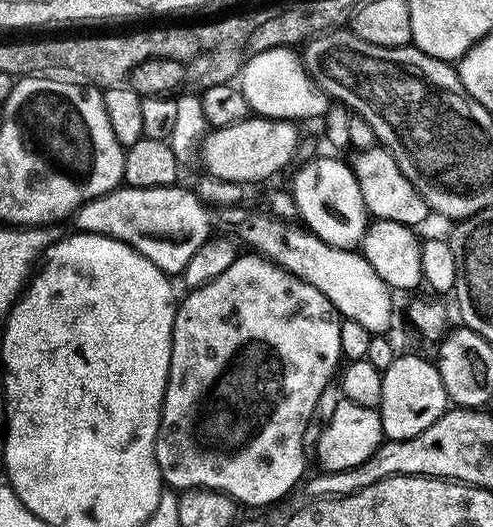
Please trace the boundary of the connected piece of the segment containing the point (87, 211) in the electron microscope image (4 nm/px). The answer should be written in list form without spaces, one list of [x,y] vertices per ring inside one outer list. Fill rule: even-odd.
[[[121,186],[113,192],[102,194],[93,200],[87,200],[77,212],[70,217],[71,227],[78,232],[89,232],[90,234],[102,234],[110,238],[118,238],[136,250],[158,270],[168,273],[169,277],[176,278],[183,273],[184,268],[194,257],[195,252],[204,243],[211,240],[216,228],[216,216],[191,192],[188,188],[181,186],[154,186],[153,188],[130,188]]]

